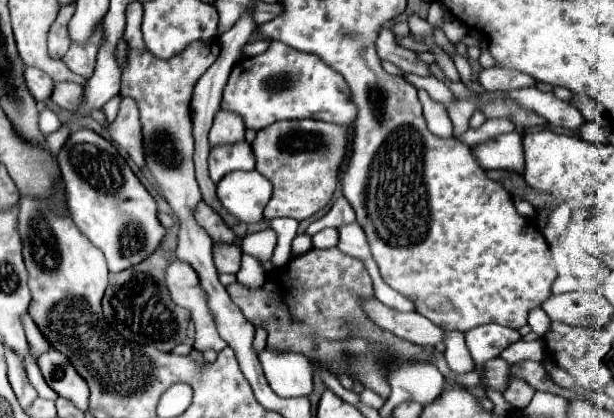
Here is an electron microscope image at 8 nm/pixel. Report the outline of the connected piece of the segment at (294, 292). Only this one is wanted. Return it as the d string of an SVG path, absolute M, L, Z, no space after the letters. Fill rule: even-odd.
M336 247L310 249L308 253L294 257L282 269L272 271L268 281L256 291L246 289L240 283L232 283L228 293L248 321L262 325L268 331L268 347L276 347L278 351L296 351L310 359L318 359L334 373L346 373L362 387L378 393L382 399L390 397L384 367L394 359L394 353L400 359L430 361L428 353L420 345L404 343L404 339L392 339L392 335L384 335L384 331L372 327L370 319L364 319L364 311L356 307L354 295L374 295L370 275L364 271L360 261L340 253ZM350 323L356 325L354 331L348 327ZM374 343L386 345L388 353L378 353Z

